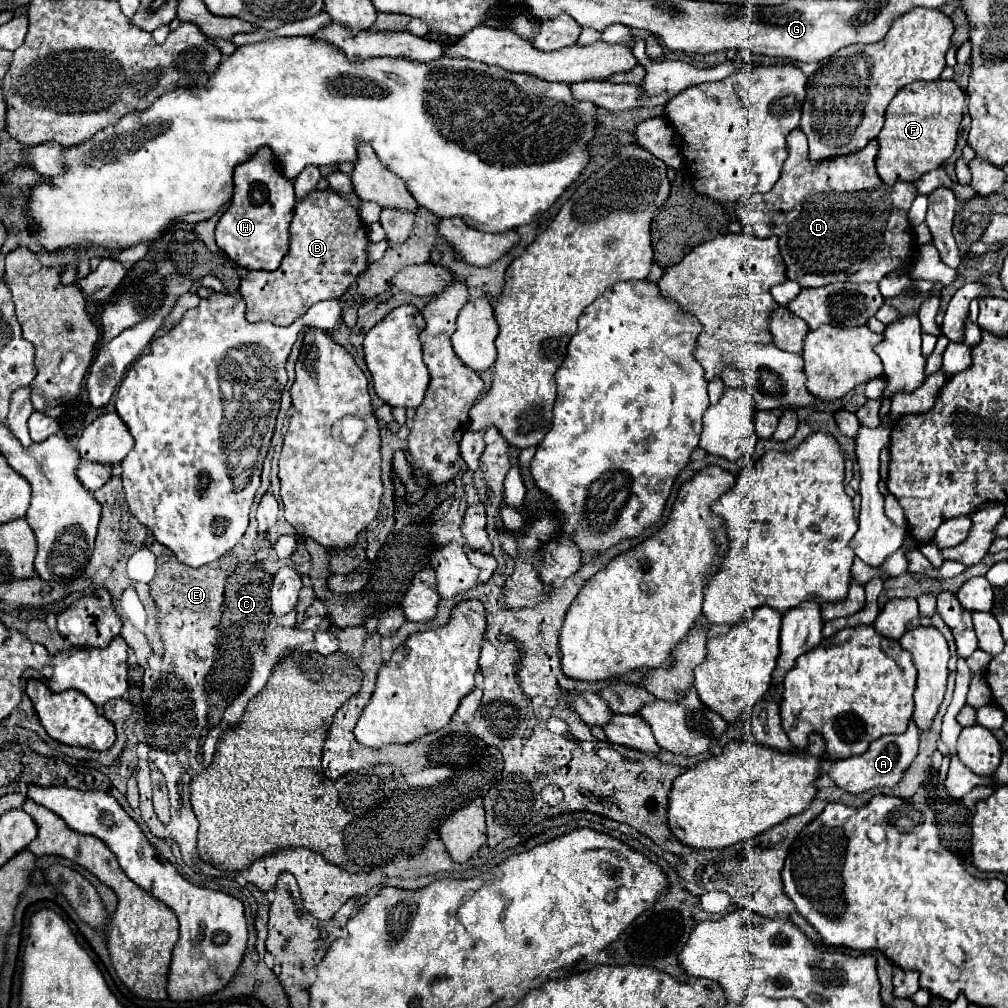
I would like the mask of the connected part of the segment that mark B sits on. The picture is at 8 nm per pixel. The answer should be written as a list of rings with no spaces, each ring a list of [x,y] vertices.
[[[314,190],[306,198],[298,198],[294,206],[294,220],[290,224],[290,252],[282,264],[272,272],[250,270],[240,282],[240,294],[246,302],[246,320],[262,322],[268,320],[276,326],[288,326],[296,318],[304,316],[306,310],[320,300],[342,300],[350,284],[368,268],[368,236],[354,204],[338,194],[336,190]]]

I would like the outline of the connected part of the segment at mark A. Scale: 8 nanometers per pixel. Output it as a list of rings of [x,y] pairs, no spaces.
[[[914,722],[908,724],[908,730],[904,734],[888,734],[882,736],[878,740],[874,740],[874,744],[870,744],[870,748],[860,754],[860,756],[850,756],[844,760],[834,762],[834,766],[830,768],[830,778],[834,780],[834,784],[850,794],[862,794],[868,792],[872,788],[880,788],[880,786],[896,786],[904,772],[908,770],[908,766],[912,764],[912,760],[918,754],[918,728]]]

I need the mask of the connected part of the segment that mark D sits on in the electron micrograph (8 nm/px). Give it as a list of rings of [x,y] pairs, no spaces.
[[[792,130],[786,140],[788,158],[774,188],[768,194],[742,198],[736,206],[738,218],[742,220],[746,232],[758,238],[776,234],[780,238],[780,254],[786,262],[786,276],[790,280],[796,280],[802,288],[828,286],[838,280],[880,282],[884,276],[904,270],[914,248],[908,210],[918,192],[914,192],[914,186],[910,182],[896,182],[894,188],[884,186],[876,172],[878,142],[870,140],[868,146],[856,154],[824,160],[814,166],[808,160],[808,140],[802,130]]]

